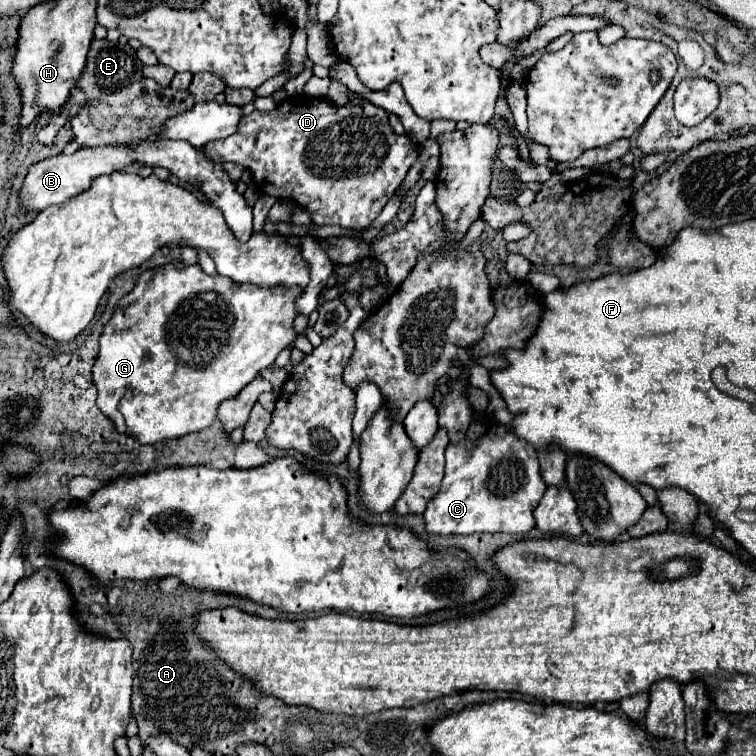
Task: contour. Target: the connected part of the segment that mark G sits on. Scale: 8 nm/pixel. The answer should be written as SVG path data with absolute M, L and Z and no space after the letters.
M173 262L167 266L161 266L157 270L149 270L143 272L139 276L139 282L135 284L135 288L119 300L117 310L113 314L113 318L109 320L109 324L105 326L103 334L101 334L101 350L99 356L93 364L93 384L99 392L97 396L97 406L99 410L109 416L109 420L115 422L117 432L121 434L129 434L135 440L139 440L141 444L157 444L163 440L175 440L193 432L201 432L205 428L209 428L209 424L215 422L217 418L217 406L223 400L229 400L233 396L237 396L249 382L253 382L257 378L257 374L265 368L271 366L277 358L277 354L287 348L295 338L295 330L293 330L293 320L297 316L297 310L293 306L293 300L301 294L301 288L259 288L253 284L237 284L231 278L225 276L209 276L201 270L201 266L189 266L185 262Z

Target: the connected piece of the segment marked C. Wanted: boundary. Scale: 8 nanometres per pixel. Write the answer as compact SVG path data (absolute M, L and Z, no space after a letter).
M485 418L471 424L465 440L447 446L445 460L443 486L423 514L427 534L527 534L535 526L533 510L547 488L541 480L537 450L529 442L515 438L497 420Z

